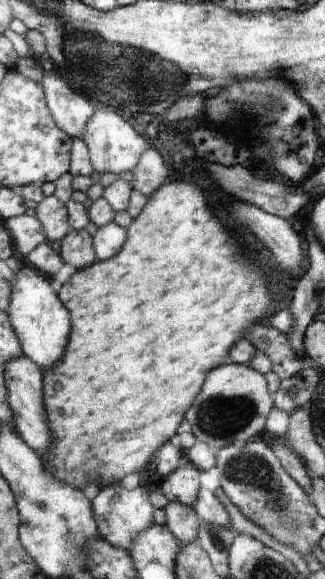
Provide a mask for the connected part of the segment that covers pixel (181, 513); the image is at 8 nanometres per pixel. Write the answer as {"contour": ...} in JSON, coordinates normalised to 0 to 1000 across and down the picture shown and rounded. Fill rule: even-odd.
{"contour":[[[517,865],[508,874],[508,893],[508,907],[551,931],[557,943],[600,938],[615,898],[588,874]]]}

